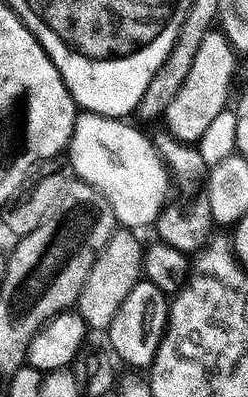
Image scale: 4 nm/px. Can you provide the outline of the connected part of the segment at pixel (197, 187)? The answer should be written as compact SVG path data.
M168 131L154 134L153 142L170 171L176 192L179 191L179 197L167 205L155 224L155 231L159 233L158 240L185 254L198 254L209 243L216 226L208 190L211 168L203 159L200 148L177 140Z

